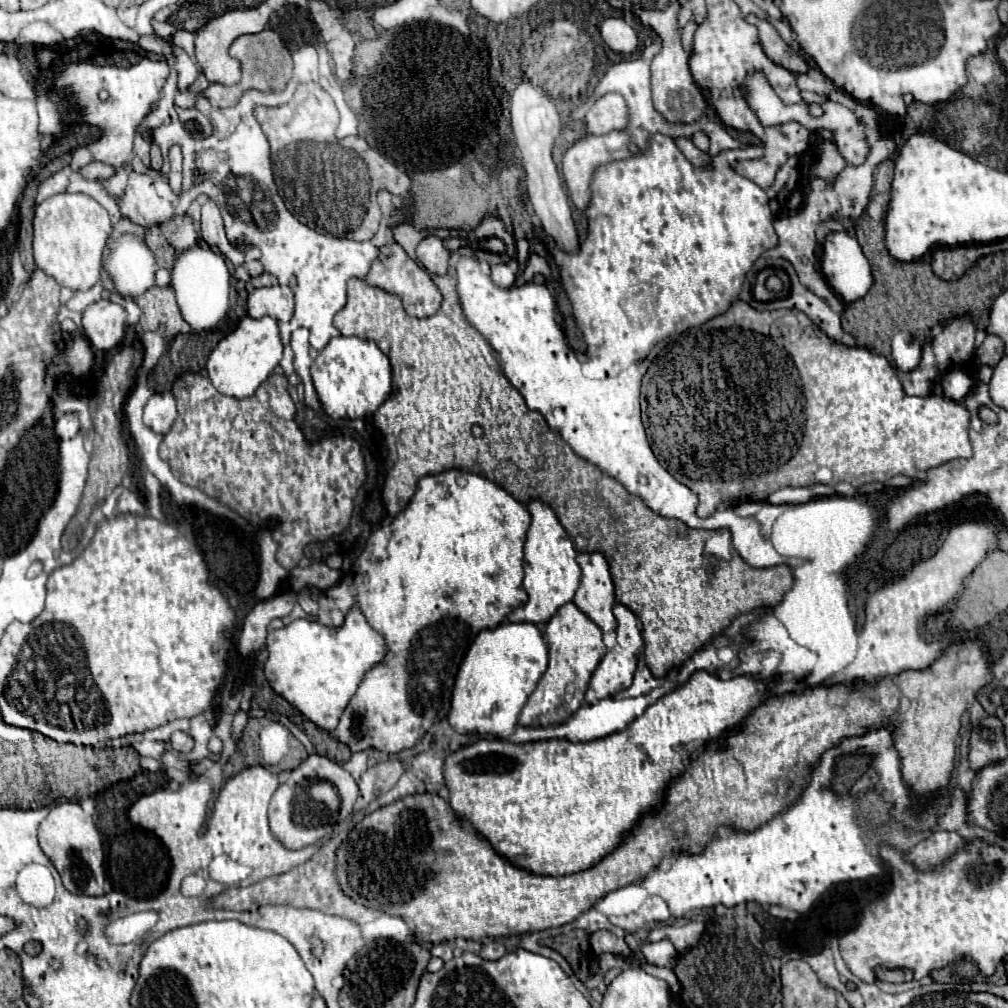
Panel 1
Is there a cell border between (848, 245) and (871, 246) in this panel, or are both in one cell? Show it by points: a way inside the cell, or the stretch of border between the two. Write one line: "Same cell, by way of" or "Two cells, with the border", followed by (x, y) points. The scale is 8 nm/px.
Two cells, with the border (845, 305), (862, 299), (873, 286), (870, 263), (866, 256), (864, 256), (854, 232)

